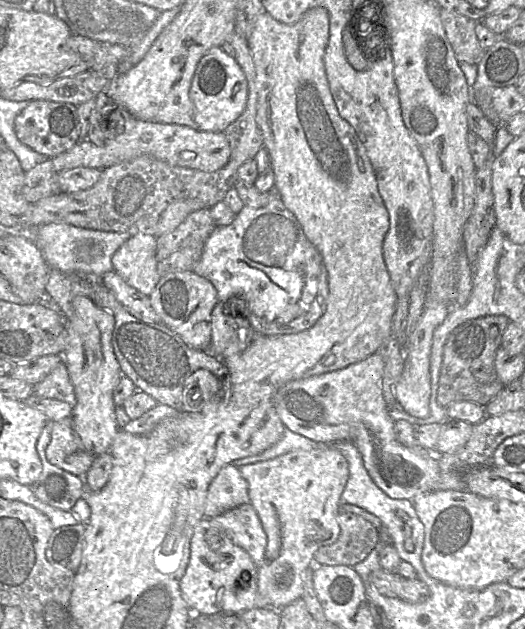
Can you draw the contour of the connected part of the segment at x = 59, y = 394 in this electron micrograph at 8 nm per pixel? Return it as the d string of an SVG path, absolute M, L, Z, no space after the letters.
M61 362L42 382L34 386L34 395L76 404L76 396L67 367Z

